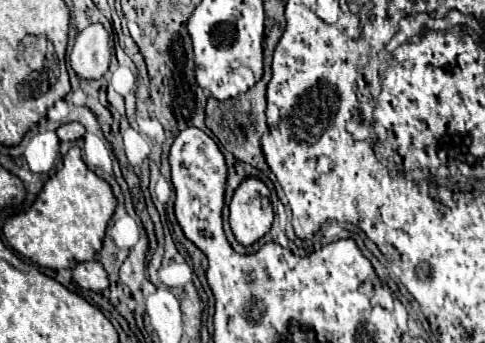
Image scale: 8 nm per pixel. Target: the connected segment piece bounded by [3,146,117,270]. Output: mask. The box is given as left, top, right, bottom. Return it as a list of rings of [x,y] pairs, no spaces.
[[[73,146],[63,156],[63,168],[47,180],[33,206],[23,214],[7,218],[3,234],[9,246],[31,262],[51,270],[73,270],[73,266],[89,262],[99,254],[115,208],[117,200],[111,186],[85,166],[79,146]]]

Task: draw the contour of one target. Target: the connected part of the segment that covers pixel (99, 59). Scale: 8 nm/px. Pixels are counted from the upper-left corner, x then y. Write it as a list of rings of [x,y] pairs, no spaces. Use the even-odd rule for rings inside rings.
[[[89,24],[77,34],[77,40],[71,50],[71,66],[79,78],[97,80],[109,68],[109,34],[103,24]]]

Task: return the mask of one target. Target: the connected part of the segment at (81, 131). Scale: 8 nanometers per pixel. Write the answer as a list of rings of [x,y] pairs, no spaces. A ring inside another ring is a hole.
[[[69,122],[57,130],[57,136],[61,142],[75,142],[85,136],[85,128],[79,122]]]

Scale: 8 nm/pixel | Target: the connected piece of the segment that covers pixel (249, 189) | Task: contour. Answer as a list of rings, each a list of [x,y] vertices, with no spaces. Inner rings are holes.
[[[243,180],[243,184],[235,190],[229,208],[229,224],[239,244],[251,246],[269,232],[273,222],[273,208],[269,190],[261,180]]]

